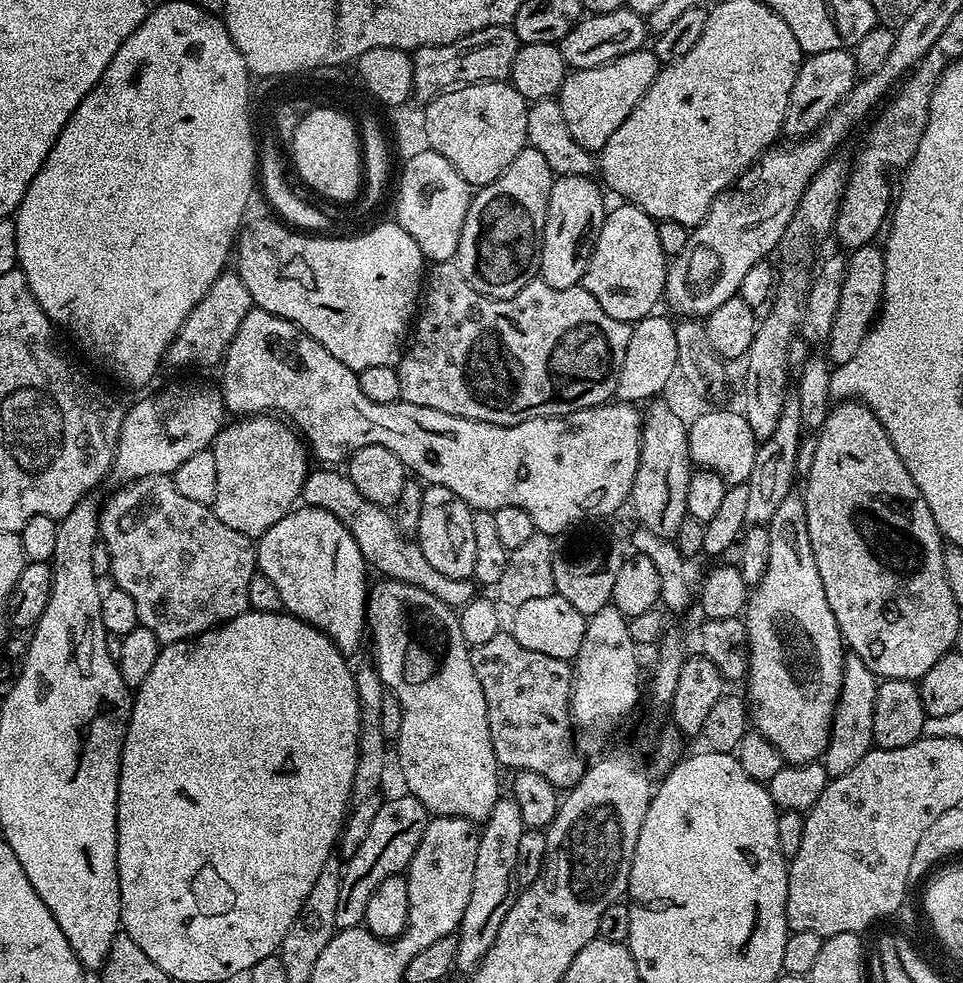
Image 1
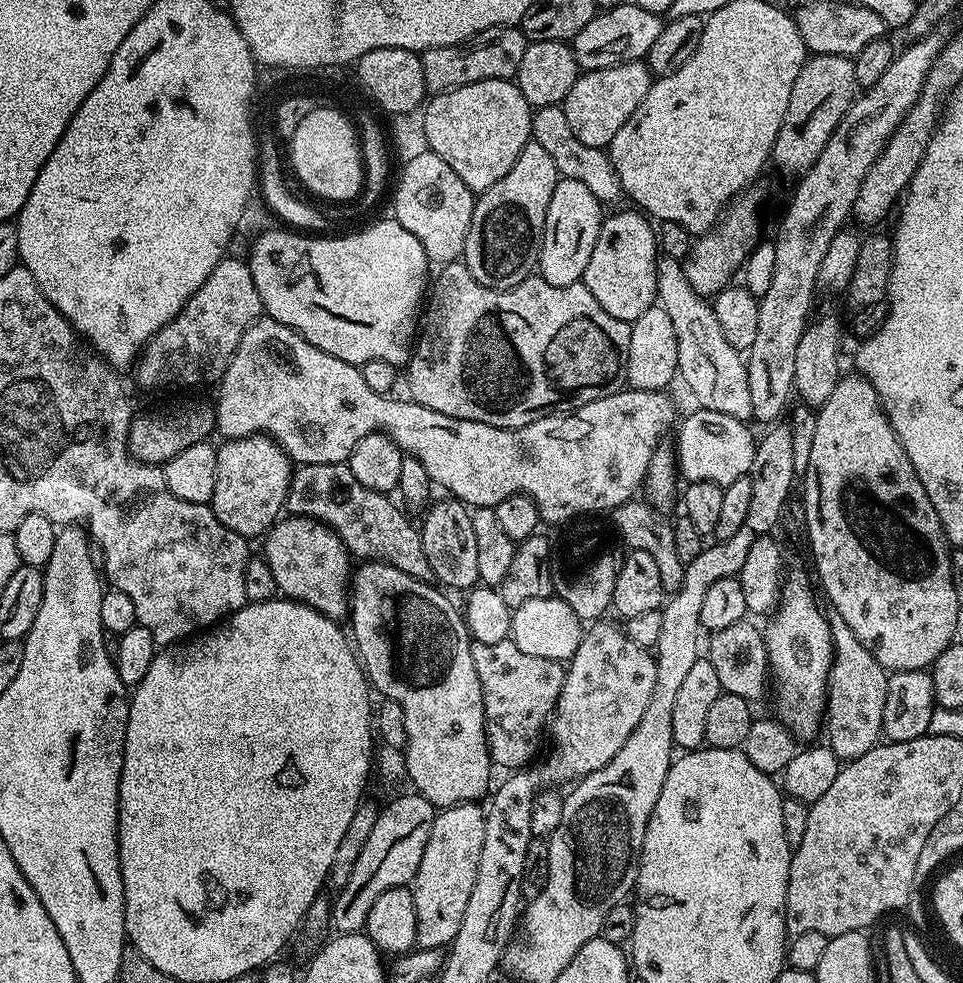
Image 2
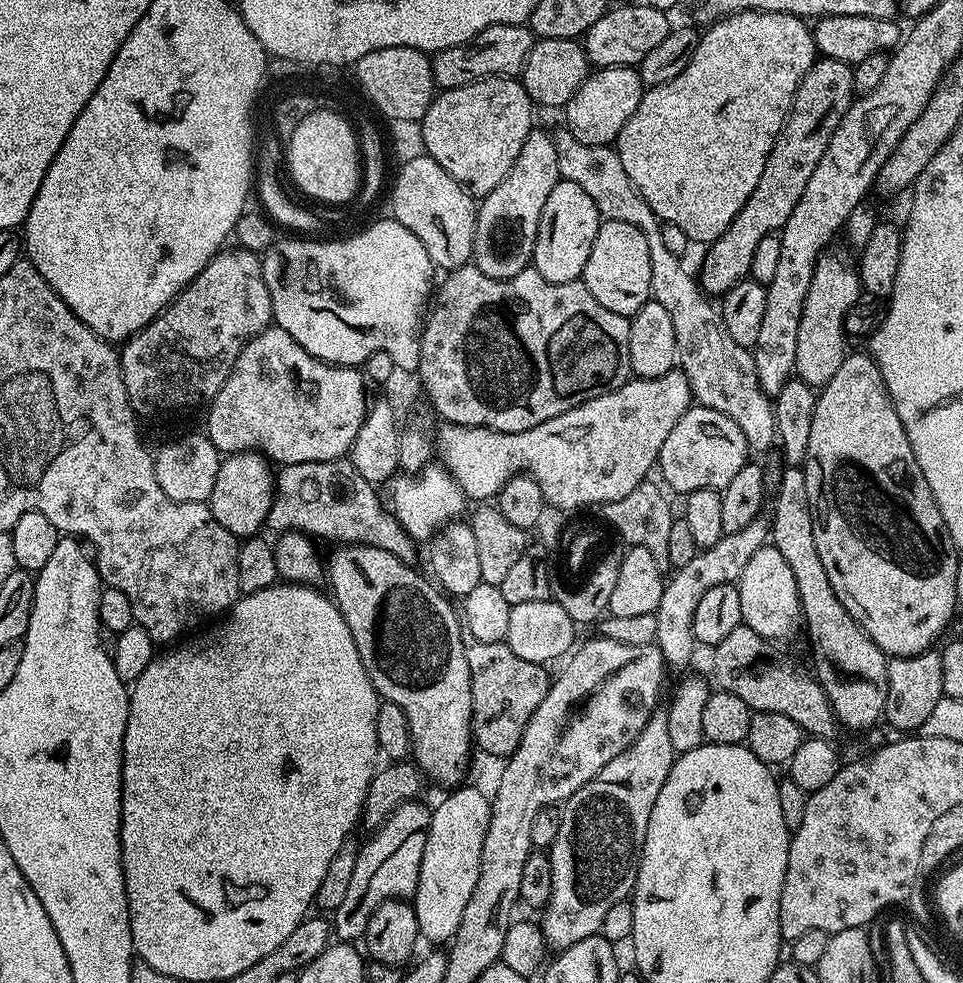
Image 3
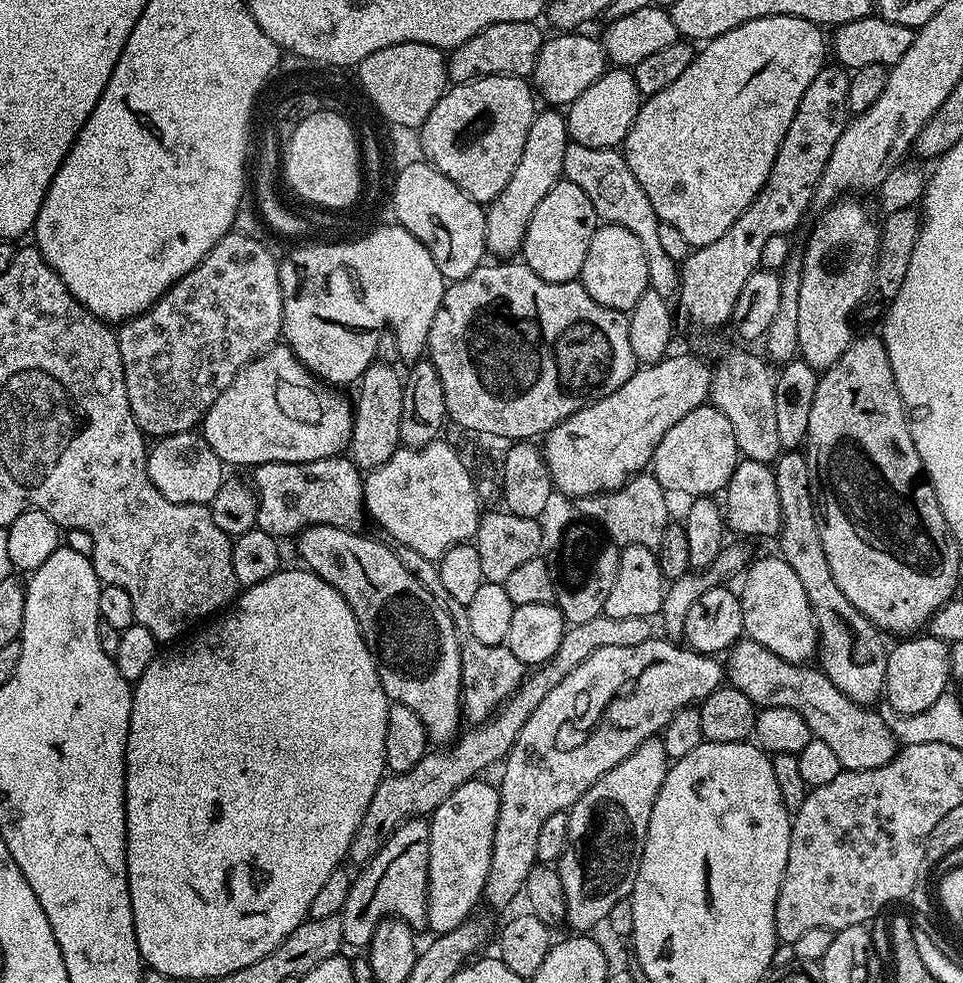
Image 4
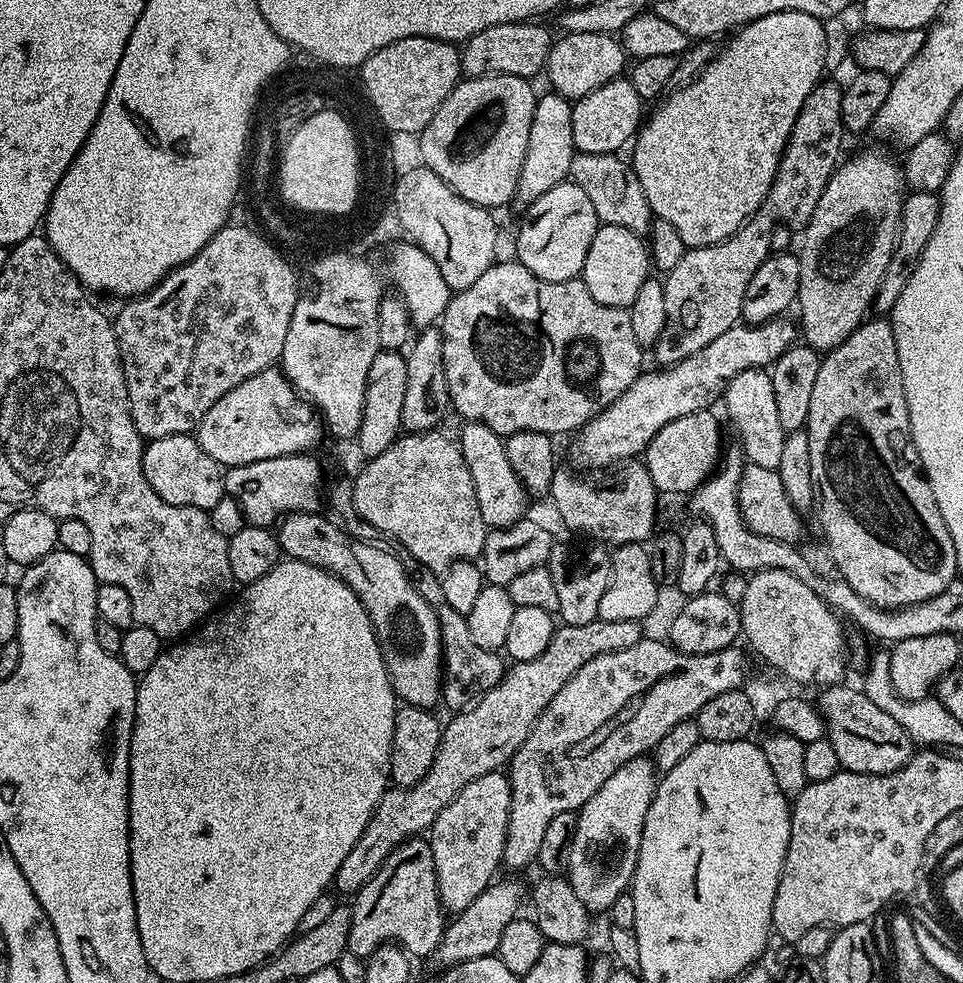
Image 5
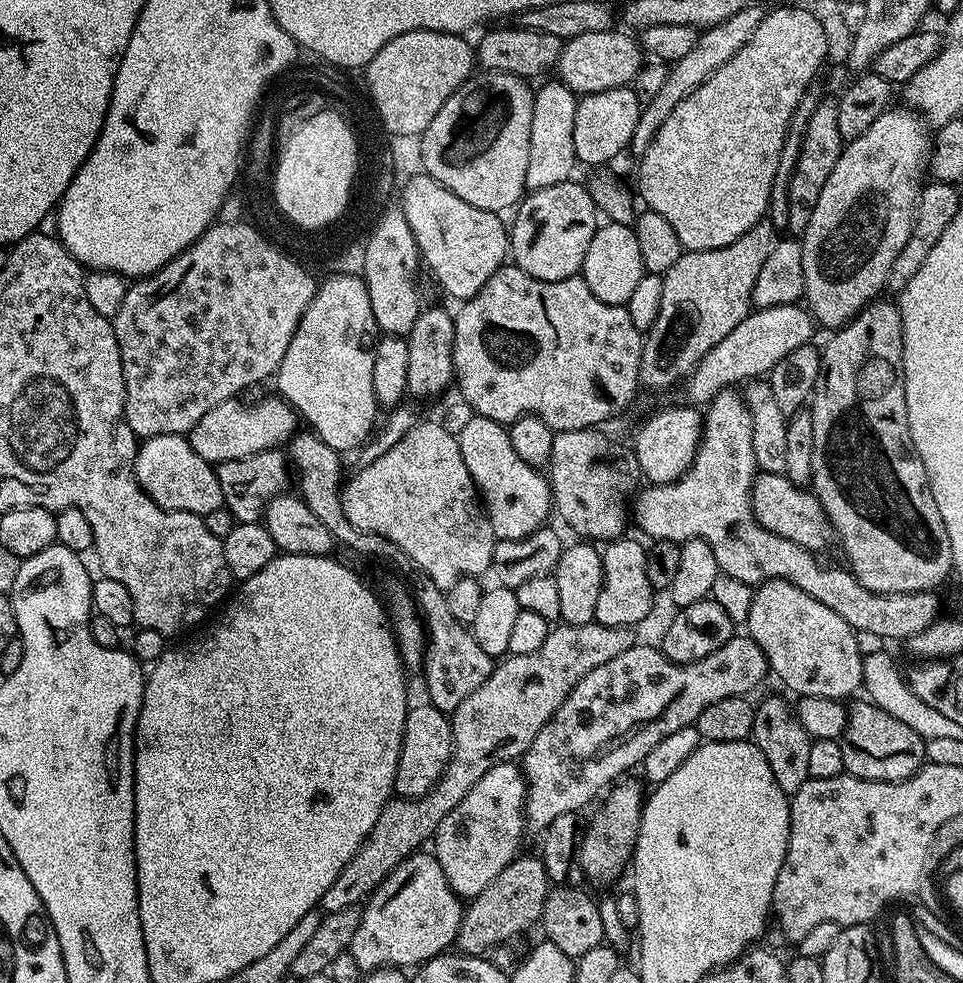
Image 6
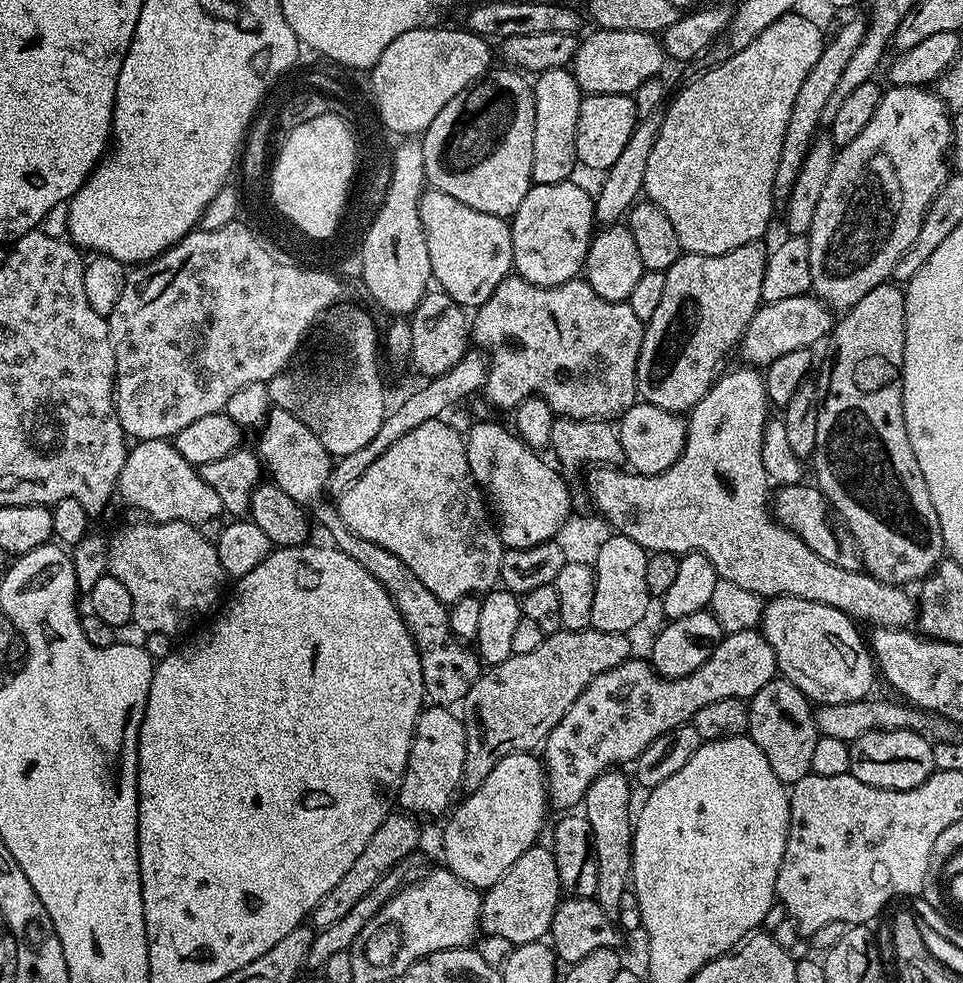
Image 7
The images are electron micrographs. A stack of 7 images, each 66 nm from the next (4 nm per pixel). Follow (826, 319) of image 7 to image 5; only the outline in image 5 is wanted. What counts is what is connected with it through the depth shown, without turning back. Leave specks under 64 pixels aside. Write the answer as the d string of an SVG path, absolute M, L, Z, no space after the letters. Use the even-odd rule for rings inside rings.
M788 318L767 320L764 324L746 324L737 322L733 328L726 330L726 334L718 334L710 346L702 346L698 354L682 358L682 362L671 366L661 367L660 372L641 371L637 380L631 384L625 392L610 406L606 406L593 420L587 420L575 433L576 441L572 444L572 456L581 464L584 470L608 470L621 462L639 457L647 448L648 443L674 418L682 418L691 412L702 412L711 409L712 403L719 401L724 394L724 387L734 378L734 374L740 374L742 370L750 368L767 369L775 364L784 352L788 351L798 340L798 328Z

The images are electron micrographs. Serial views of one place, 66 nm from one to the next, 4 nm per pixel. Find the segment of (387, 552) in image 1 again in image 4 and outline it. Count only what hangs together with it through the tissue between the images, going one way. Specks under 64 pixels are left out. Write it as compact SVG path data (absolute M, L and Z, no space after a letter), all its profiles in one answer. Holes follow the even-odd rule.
M347 455L331 456L314 462L270 462L251 469L251 487L256 493L256 527L277 538L295 537L309 524L325 524L349 530L363 529L366 521L364 506L364 482L361 469Z

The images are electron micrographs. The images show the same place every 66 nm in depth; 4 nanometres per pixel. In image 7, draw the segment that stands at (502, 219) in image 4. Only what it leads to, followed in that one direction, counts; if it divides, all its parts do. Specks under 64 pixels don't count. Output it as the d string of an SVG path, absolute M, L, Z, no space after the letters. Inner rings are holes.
M568 68L546 70L535 77L532 84L534 94L534 166L533 184L563 184L573 179L572 171L578 168L576 158L576 139L578 138L578 110L582 93L578 82Z

